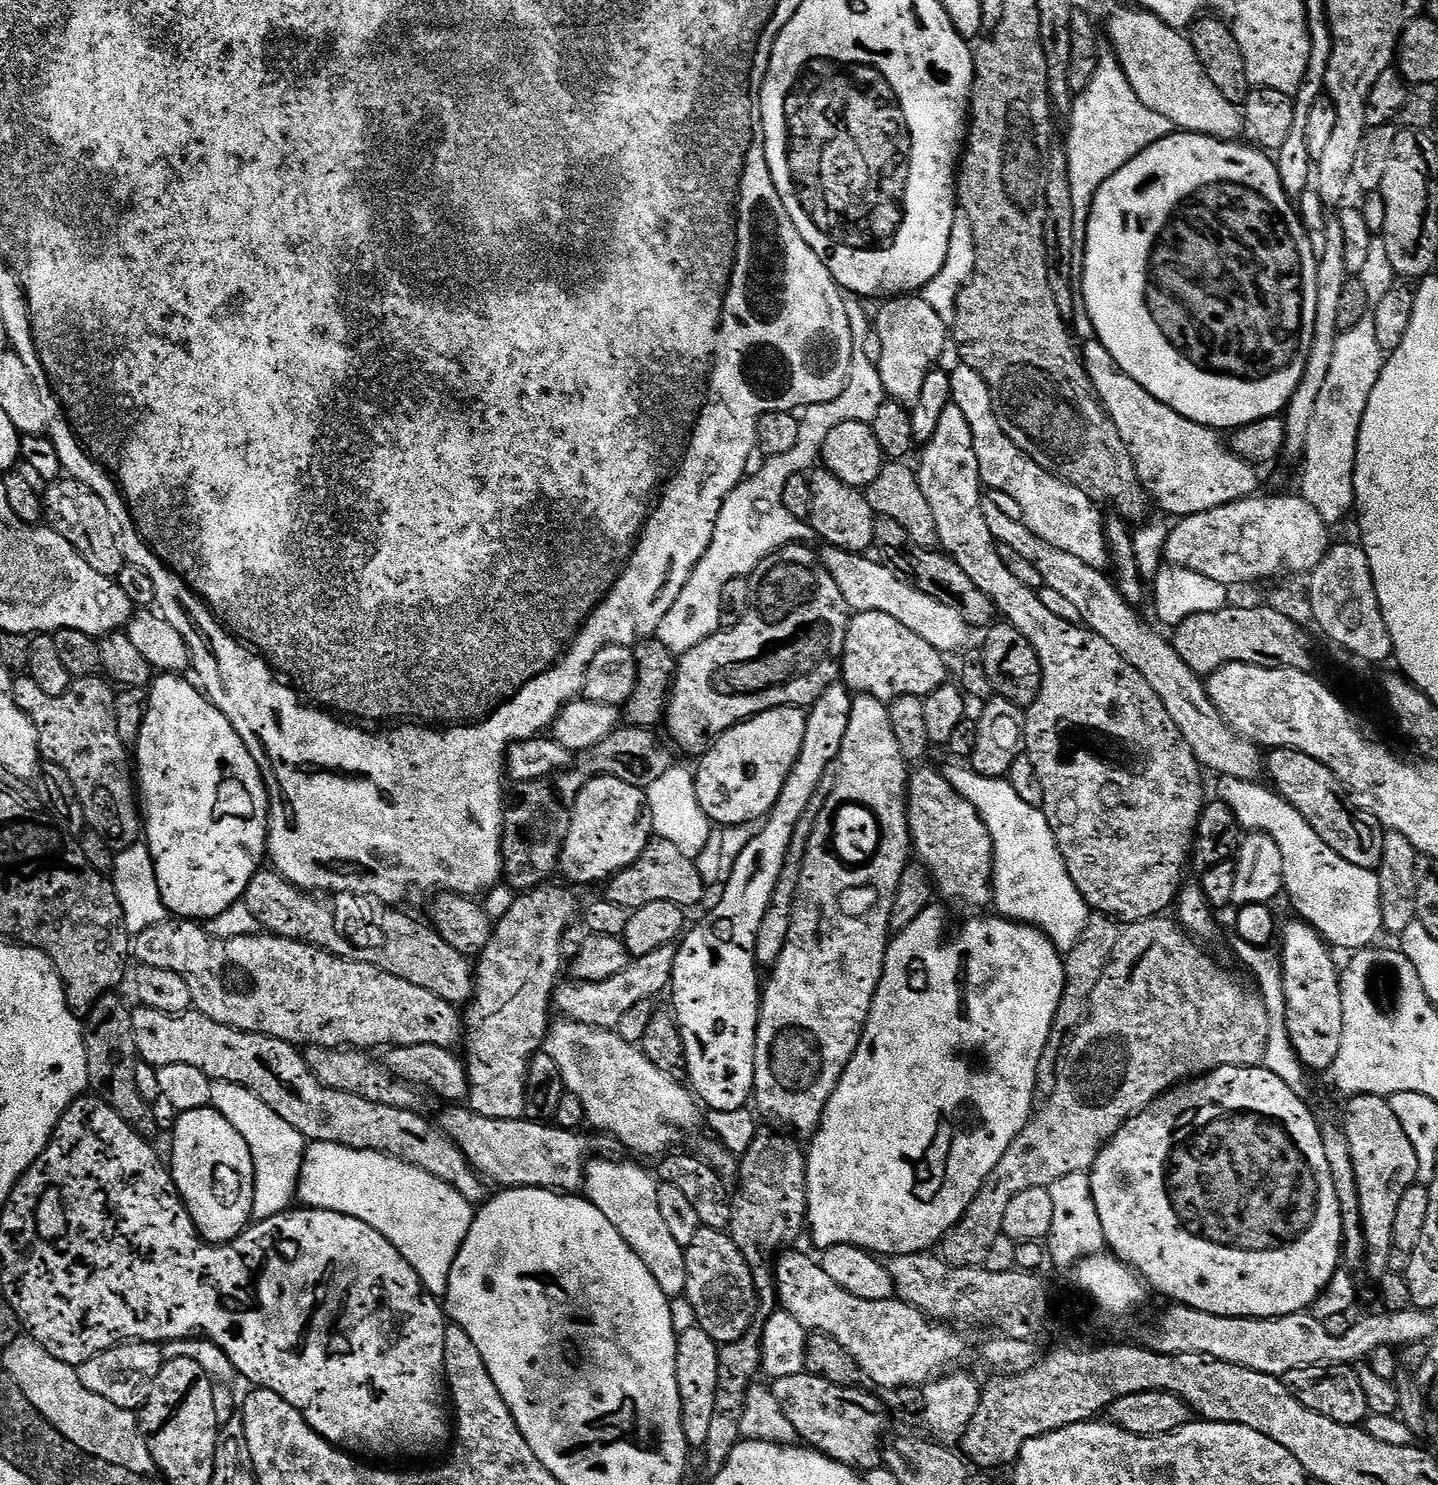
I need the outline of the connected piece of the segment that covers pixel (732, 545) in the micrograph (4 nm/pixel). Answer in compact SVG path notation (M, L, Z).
M865 363L863 367L854 366L850 370L848 385L838 398L803 409L798 426L798 442L794 450L767 457L763 461L765 464L749 480L742 481L722 500L720 513L714 517L716 529L706 554L702 554L686 586L682 586L682 594L678 594L674 606L670 606L666 618L662 618L658 626L655 639L660 640L662 646L666 646L674 654L683 654L694 650L698 642L721 631L722 586L739 576L751 577L756 567L779 548L809 539L809 525L794 518L794 514L786 510L786 502L782 502L782 490L786 490L786 482L791 476L797 475L801 470L811 469L821 459L826 434L830 434L834 426L842 426L842 422L847 420L870 425L874 422L878 409L884 405L886 393L879 367L869 363Z

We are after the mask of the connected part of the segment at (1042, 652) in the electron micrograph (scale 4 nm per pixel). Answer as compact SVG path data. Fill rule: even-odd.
M950 403L946 406L946 410L942 410L942 418L938 421L938 430L934 430L934 438L930 438L927 444L919 449L919 452L920 464L918 463L916 468L916 477L922 486L922 494L926 494L926 502L930 502L934 523L938 526L939 547L947 552L954 562L958 562L958 566L962 566L966 578L970 578L970 582L974 582L974 586L978 586L978 590L982 590L982 594L986 594L986 598L994 602L997 613L1007 623L1013 624L1018 634L1023 634L1026 642L1030 642L1030 646L1034 646L1038 654L1038 662L1042 666L1042 686L1038 698L1026 709L1023 751L1030 758L1030 762L1034 762L1034 770L1038 770L1038 782L1042 782L1042 794L1044 795L1042 811L1050 822L1050 826L1056 830L1056 841L1060 847L1060 853L1066 862L1066 870L1070 870L1070 878L1074 878L1074 886L1078 886L1078 894L1082 894L1082 898L1088 903L1093 913L1111 916L1125 925L1136 924L1140 920L1150 920L1167 913L1164 911L1167 908L1169 911L1175 905L1180 889L1186 883L1184 871L1188 868L1188 859L1191 861L1194 856L1196 827L1206 803L1203 776L1205 773L1202 771L1198 758L1195 757L1194 750L1190 748L1190 743L1174 724L1173 718L1170 718L1170 714L1166 712L1161 698L1158 698L1158 694L1150 688L1150 683L1146 682L1142 674L1130 666L1129 662L1126 662L1123 656L1118 654L1109 642L1106 642L1106 639L1099 637L1088 627L1066 622L1052 611L1046 610L1045 606L1042 606L1037 589L1022 586L1022 582L1018 582L1018 578L1014 578L1014 574L1006 570L1006 562L1002 562L996 539L990 534L986 526L986 518L980 509L982 481L978 454L974 454L974 434L970 434L970 422L966 422L966 414L962 414L962 410L958 410L956 404Z

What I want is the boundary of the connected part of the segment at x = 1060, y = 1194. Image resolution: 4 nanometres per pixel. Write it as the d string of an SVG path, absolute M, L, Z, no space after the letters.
M1088 1172L1066 1174L1048 1187L1050 1198L1054 1198L1054 1226L1046 1241L1051 1263L1060 1268L1071 1269L1087 1256L1099 1256L1105 1251L1102 1221L1098 1219L1098 1206L1092 1197L1092 1178Z

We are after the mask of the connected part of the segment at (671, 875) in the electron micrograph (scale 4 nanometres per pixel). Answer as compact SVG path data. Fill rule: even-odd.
M653 838L648 841L648 845L644 847L642 854L638 854L633 864L626 866L607 881L603 889L605 892L602 892L603 899L614 902L614 906L629 910L641 908L650 902L674 902L674 906L691 910L695 904L704 900L704 876L698 865L696 860L681 854L671 842Z

